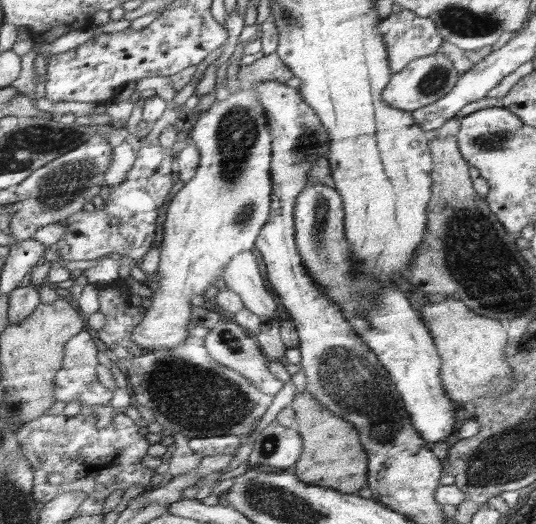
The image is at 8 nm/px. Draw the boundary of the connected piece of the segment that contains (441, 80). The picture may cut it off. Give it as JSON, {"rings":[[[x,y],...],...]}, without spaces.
{"rings":[[[441,48],[432,57],[414,61],[404,71],[394,74],[387,89],[384,90],[383,99],[392,109],[402,109],[413,113],[448,96],[448,93],[451,93],[452,89],[455,89],[459,84],[460,74]]]}

